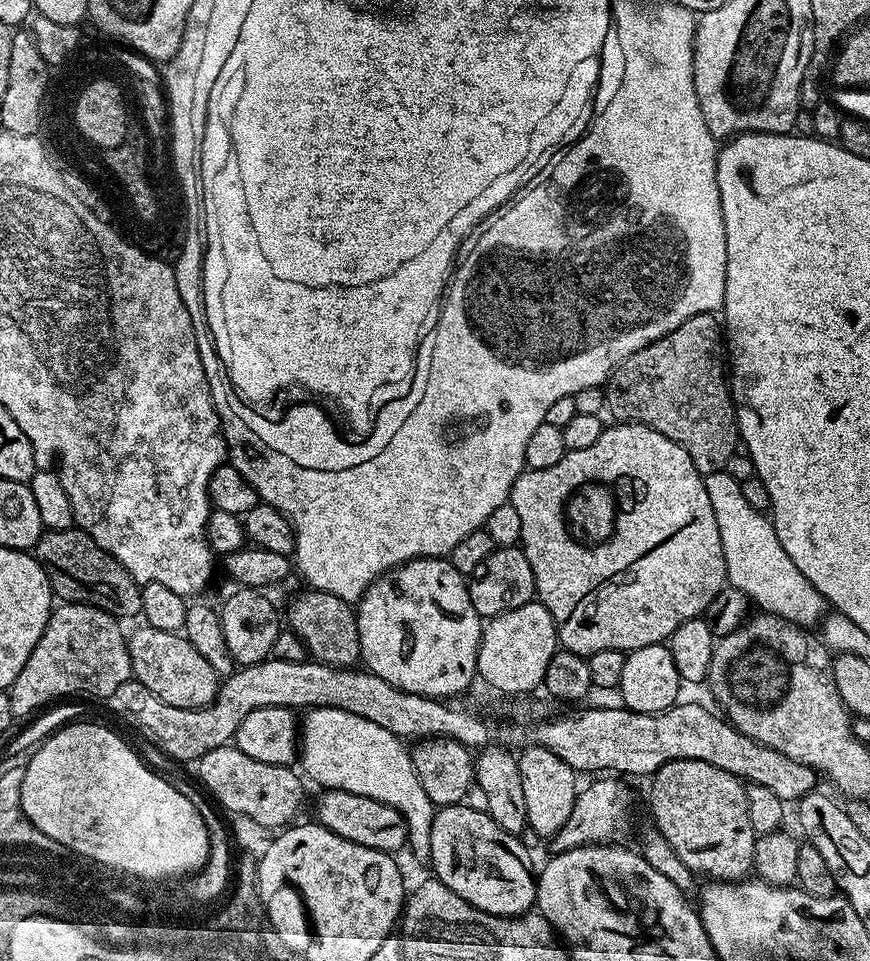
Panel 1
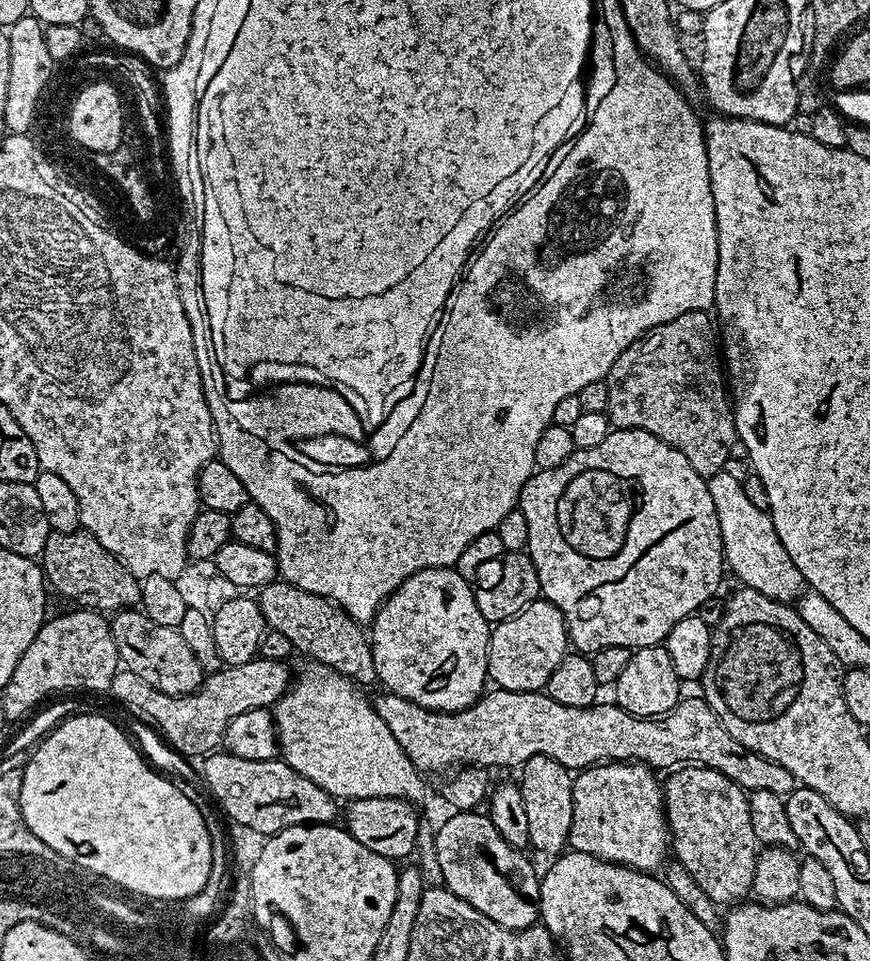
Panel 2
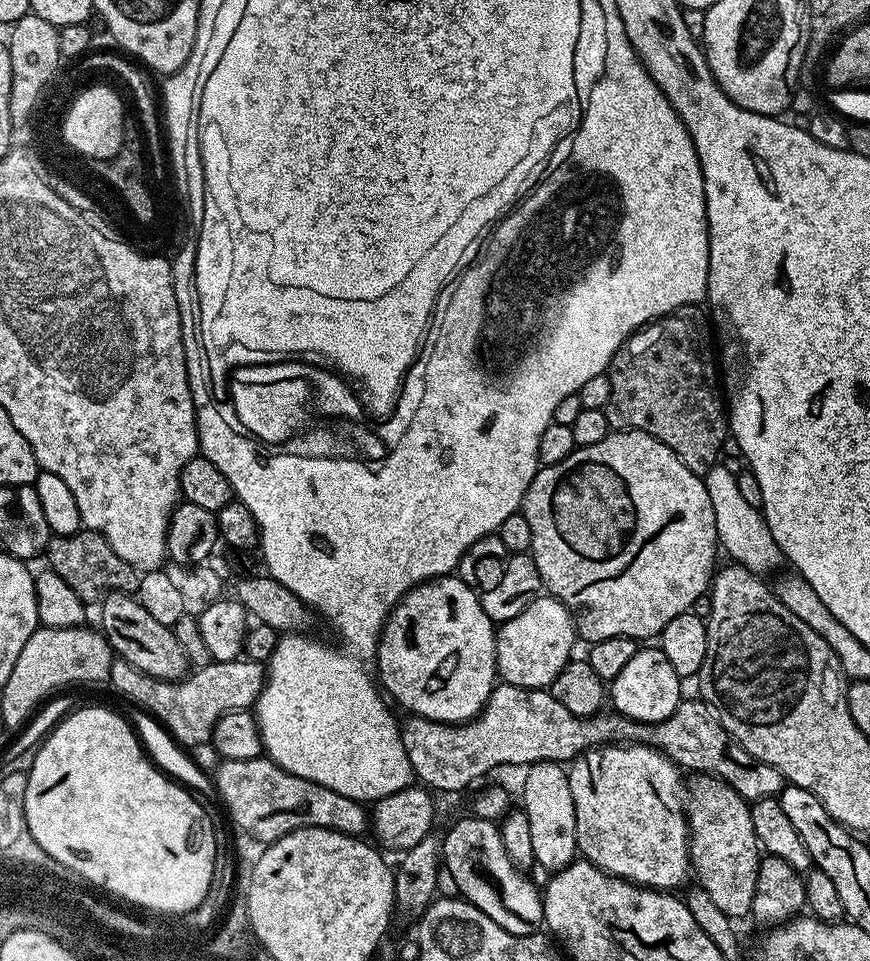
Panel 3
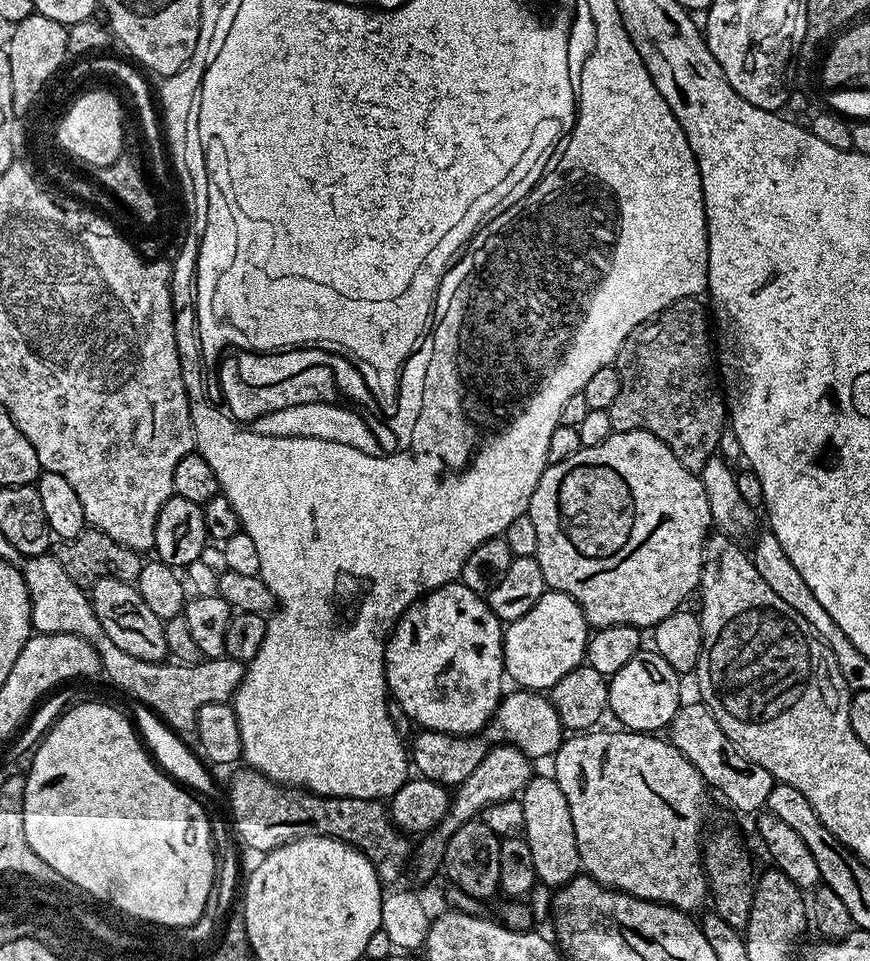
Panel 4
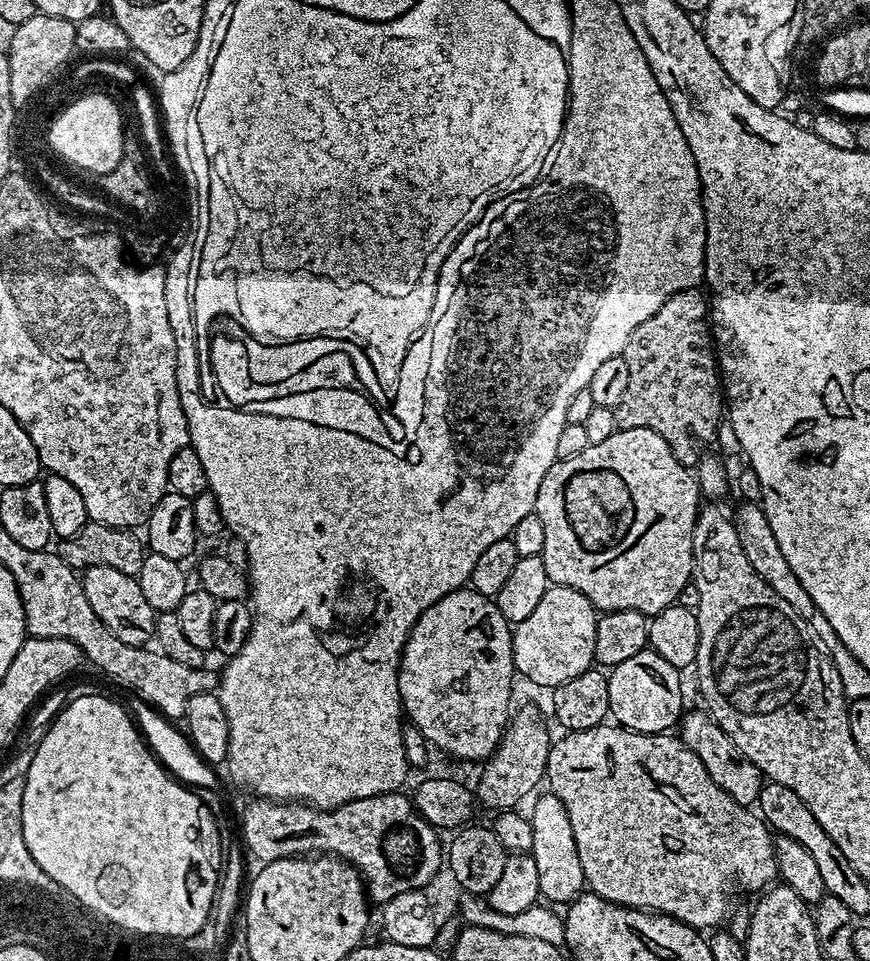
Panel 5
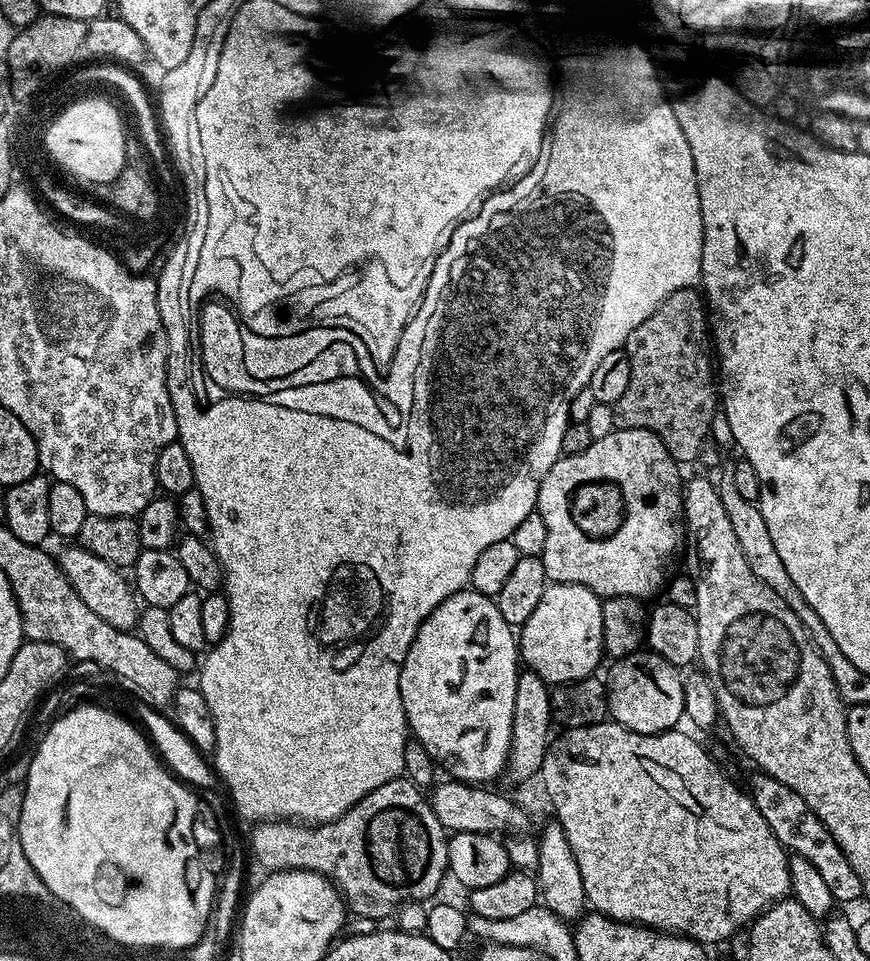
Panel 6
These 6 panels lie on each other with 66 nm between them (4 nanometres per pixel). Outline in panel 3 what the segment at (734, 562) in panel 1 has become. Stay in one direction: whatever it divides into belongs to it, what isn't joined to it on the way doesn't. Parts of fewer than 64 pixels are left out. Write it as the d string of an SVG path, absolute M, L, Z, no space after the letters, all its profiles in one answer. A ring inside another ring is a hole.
M717 466L702 477L706 486L706 494L710 494L710 506L714 506L714 522L716 523L716 538L721 549L732 555L735 563L751 572L765 574L771 568L782 564L782 553L778 542L770 534L770 526L764 520L764 513L759 508L750 506L742 493L738 491L737 473L728 468Z

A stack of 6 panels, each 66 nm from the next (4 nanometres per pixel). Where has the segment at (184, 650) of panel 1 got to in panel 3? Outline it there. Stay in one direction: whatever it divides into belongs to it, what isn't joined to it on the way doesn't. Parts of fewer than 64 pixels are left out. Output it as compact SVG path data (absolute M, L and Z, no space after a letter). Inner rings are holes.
M109 592L103 597L100 606L102 606L101 631L121 659L140 672L163 680L181 680L187 675L190 668L189 661L174 634L173 627L155 620L133 595Z

